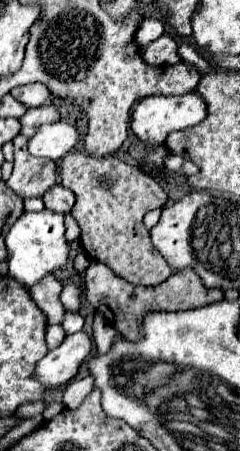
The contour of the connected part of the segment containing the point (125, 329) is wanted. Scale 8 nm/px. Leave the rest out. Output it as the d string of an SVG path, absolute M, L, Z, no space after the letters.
M92 260L84 273L84 293L86 300L106 316L106 320L126 338L138 340L142 334L142 320L148 312L178 312L202 308L224 300L224 292L218 288L204 288L200 278L192 270L182 270L172 274L158 286L134 286L124 278L114 274L105 264Z

